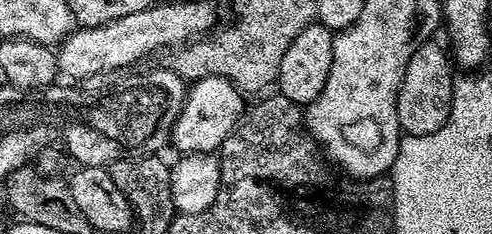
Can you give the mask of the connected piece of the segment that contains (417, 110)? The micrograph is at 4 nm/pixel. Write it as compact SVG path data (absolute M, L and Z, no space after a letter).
M437 40L427 41L415 48L411 60L407 60L407 72L403 72L397 93L397 115L402 131L408 136L427 136L439 132L451 112L455 73L446 47L442 43L441 46Z

